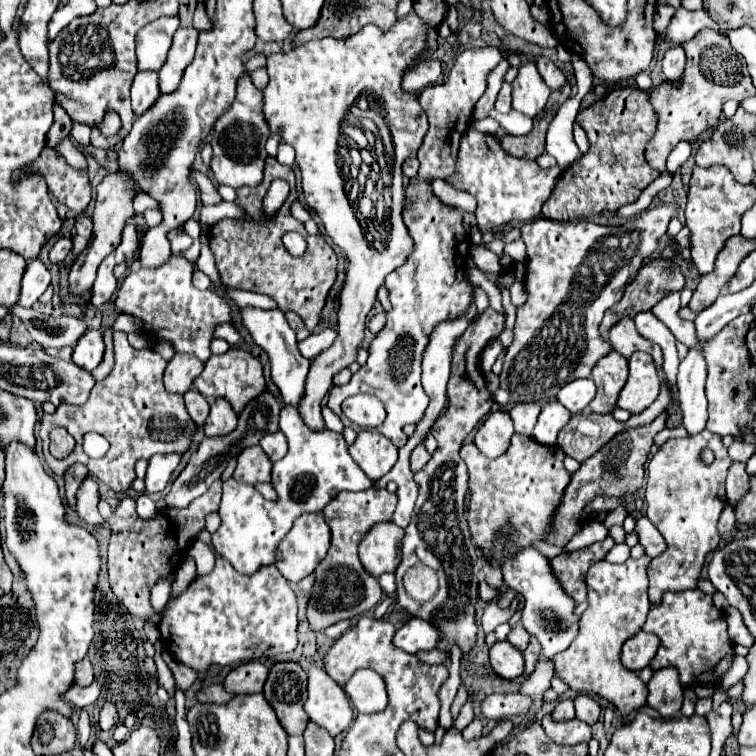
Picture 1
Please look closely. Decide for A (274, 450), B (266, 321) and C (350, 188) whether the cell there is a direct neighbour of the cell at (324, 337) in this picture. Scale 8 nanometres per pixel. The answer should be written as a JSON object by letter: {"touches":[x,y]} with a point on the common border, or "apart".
{"A":"apart","B":{"touches":[301,353]},"C":{"touches":[329,347]}}

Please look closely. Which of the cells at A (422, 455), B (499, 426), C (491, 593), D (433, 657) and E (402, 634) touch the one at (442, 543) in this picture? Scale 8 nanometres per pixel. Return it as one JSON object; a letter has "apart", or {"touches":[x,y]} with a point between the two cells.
{"A":{"touches":[425,465]},"B":{"touches":[485,417]},"C":{"touches":[478,591]},"D":{"touches":[442,651]},"E":{"touches":[432,625]}}

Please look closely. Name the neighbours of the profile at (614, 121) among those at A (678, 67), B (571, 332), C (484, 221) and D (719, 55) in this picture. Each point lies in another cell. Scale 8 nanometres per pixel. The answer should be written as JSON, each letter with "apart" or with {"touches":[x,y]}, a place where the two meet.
{"A":"apart","B":{"touches":[561,220]},"C":{"touches":[550,192]},"D":{"touches":[652,136]}}

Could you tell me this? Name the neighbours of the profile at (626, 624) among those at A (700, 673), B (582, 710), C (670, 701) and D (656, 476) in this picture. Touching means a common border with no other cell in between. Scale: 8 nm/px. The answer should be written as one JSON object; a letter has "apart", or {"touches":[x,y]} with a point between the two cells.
{"A":{"touches":[645,617]},"B":{"touches":[588,694]},"C":{"touches":[647,693]},"D":{"touches":[648,581]}}

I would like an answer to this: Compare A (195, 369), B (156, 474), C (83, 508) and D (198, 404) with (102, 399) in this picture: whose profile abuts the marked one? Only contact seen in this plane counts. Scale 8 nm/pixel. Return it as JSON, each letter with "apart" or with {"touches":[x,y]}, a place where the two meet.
{"A":{"touches":[164,384]},"B":{"touches":[164,453]},"C":{"touches":[95,479]},"D":{"touches":[187,411]}}

